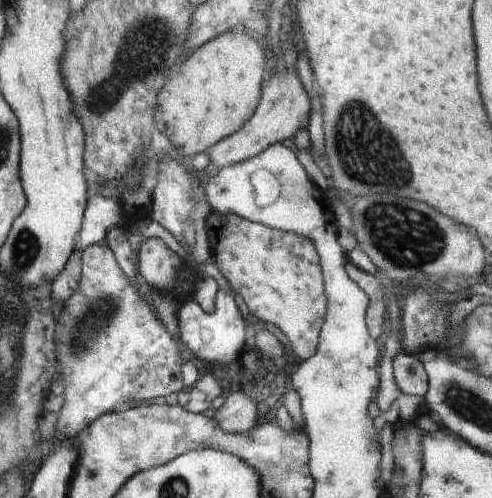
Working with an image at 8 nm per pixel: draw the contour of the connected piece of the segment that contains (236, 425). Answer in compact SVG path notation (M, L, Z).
M244 392L233 393L224 402L212 420L222 428L222 432L228 434L240 434L249 432L256 424L256 404L253 396L248 396Z

